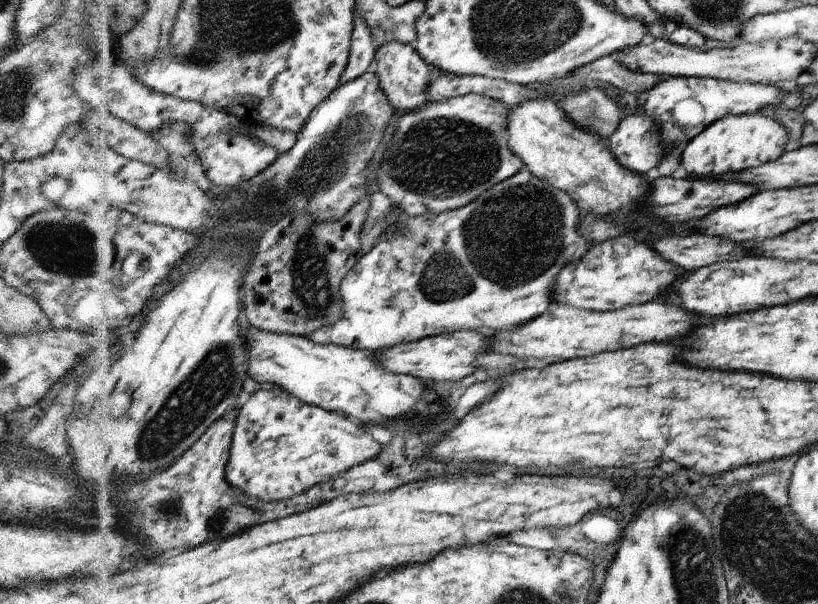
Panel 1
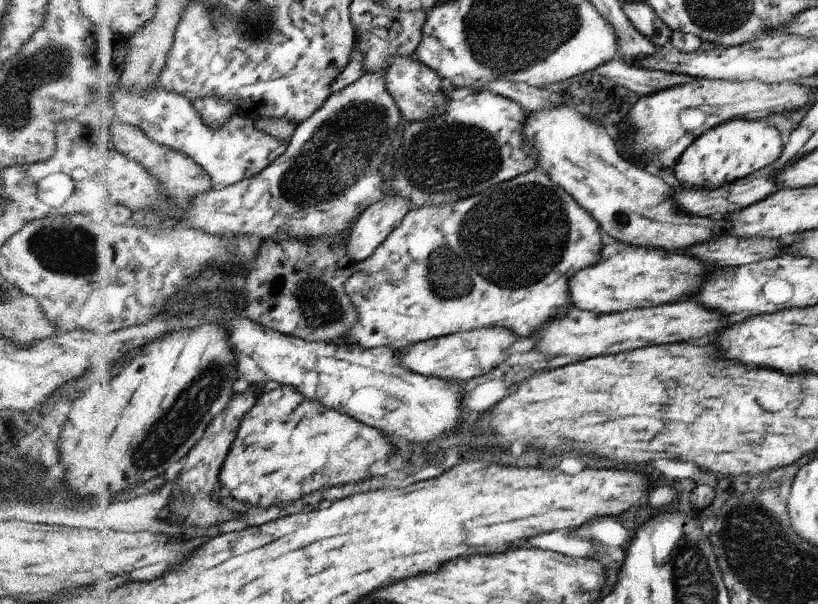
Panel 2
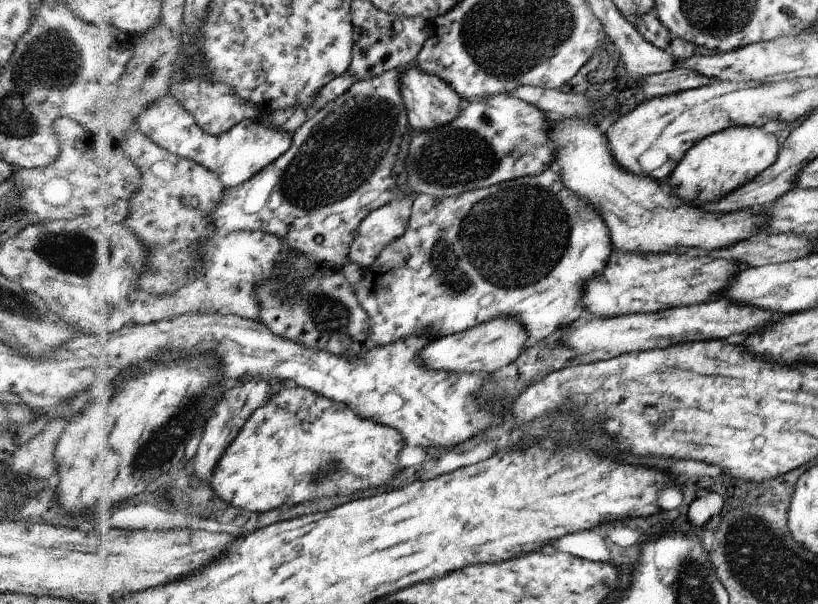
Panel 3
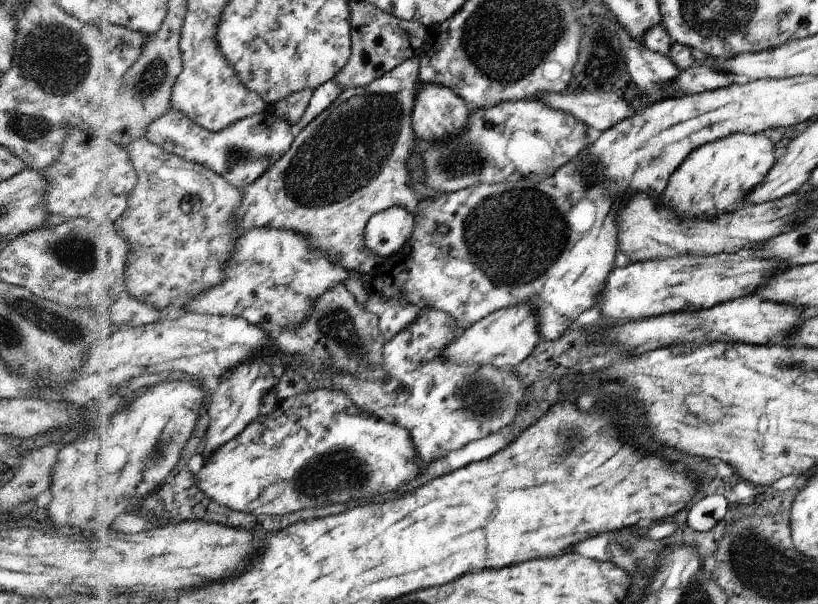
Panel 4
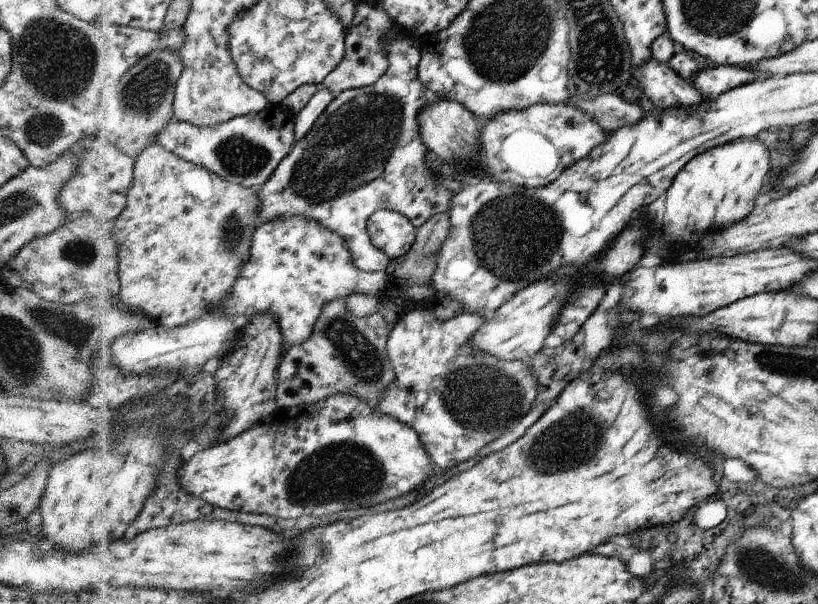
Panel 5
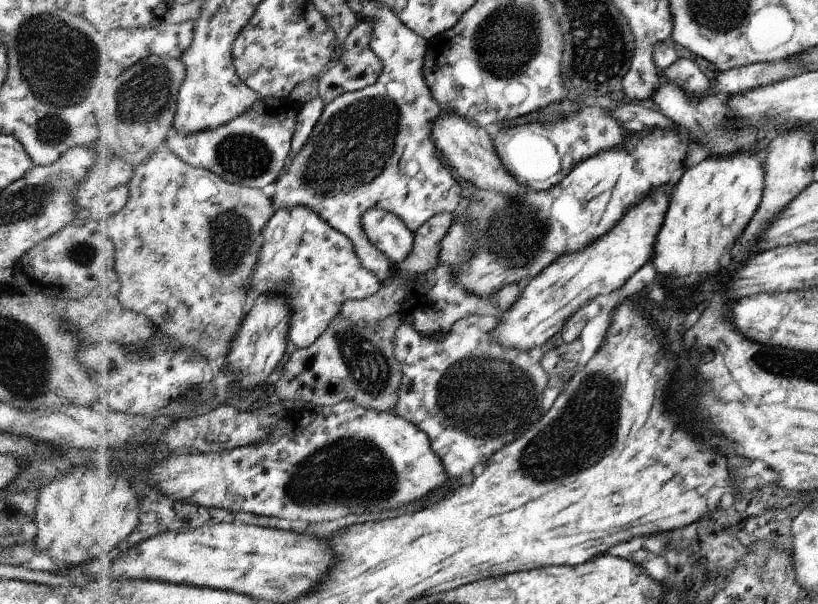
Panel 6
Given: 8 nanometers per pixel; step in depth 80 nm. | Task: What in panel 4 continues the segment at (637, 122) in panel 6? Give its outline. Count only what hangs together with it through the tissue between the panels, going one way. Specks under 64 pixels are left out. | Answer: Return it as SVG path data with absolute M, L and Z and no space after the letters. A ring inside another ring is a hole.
M547 93L541 100L551 108L571 113L577 120L584 122L593 134L603 132L617 124L619 120L633 116L634 110L625 100L613 93L573 94Z

